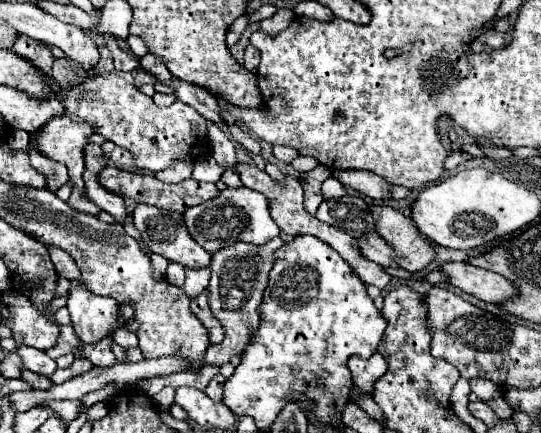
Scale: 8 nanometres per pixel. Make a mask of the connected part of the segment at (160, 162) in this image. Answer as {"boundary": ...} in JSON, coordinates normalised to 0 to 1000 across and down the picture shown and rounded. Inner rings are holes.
{"boundary":[[[216,171],[161,180],[135,199],[120,222],[120,259],[142,277],[179,286],[179,305],[187,314],[235,342],[250,360],[250,379],[272,397],[294,397],[323,370],[357,379],[360,365],[383,356],[383,296],[372,263],[331,231],[309,249],[298,249]],[[353,356],[357,365],[346,365]]]}

